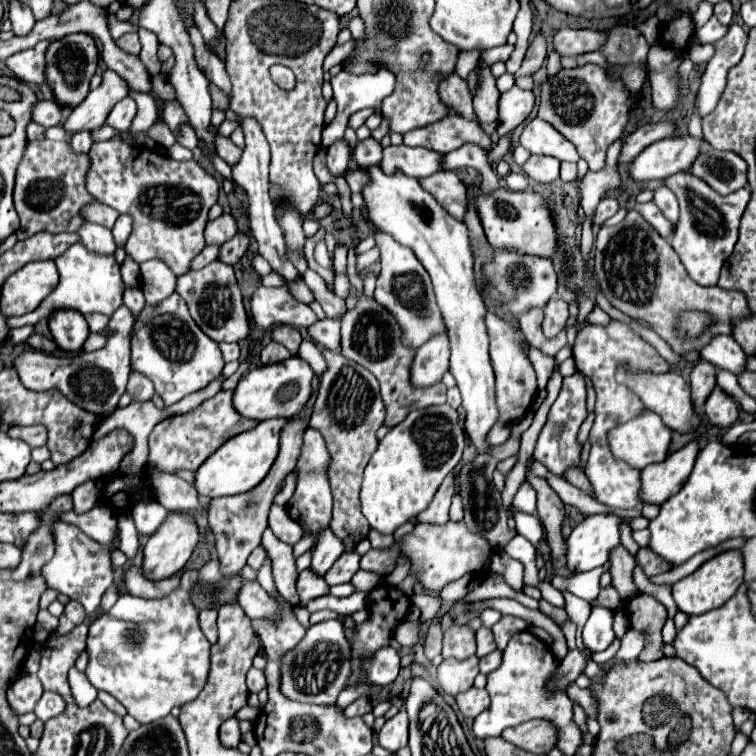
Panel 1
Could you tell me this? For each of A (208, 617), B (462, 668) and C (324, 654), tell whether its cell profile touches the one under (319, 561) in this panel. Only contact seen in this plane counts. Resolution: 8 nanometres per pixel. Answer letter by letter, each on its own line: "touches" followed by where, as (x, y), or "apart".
A: apart
B: apart
C: apart

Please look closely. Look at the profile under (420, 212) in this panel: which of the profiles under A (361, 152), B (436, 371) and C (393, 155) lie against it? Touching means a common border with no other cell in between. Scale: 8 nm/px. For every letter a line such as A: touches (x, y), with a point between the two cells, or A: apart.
A: touches (371, 165)
B: touches (449, 351)
C: touches (399, 169)

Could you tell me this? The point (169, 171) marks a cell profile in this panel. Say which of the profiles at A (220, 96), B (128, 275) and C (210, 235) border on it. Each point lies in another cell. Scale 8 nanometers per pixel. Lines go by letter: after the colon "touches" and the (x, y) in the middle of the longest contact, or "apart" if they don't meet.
A: apart
B: touches (133, 260)
C: touches (203, 233)

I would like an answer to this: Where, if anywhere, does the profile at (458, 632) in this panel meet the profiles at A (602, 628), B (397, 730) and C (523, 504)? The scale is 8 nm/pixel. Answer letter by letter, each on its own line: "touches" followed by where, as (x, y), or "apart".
A: apart
B: apart
C: apart

